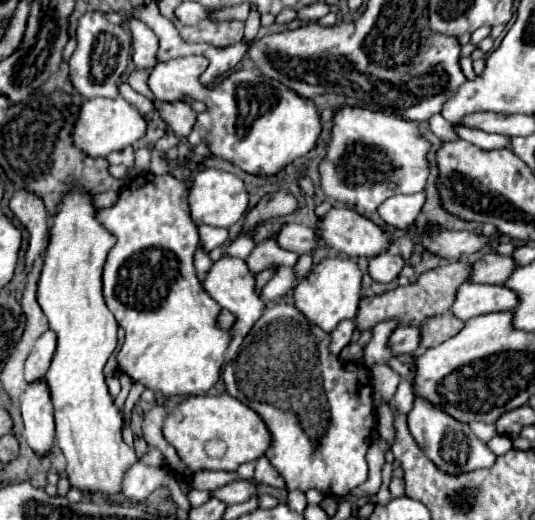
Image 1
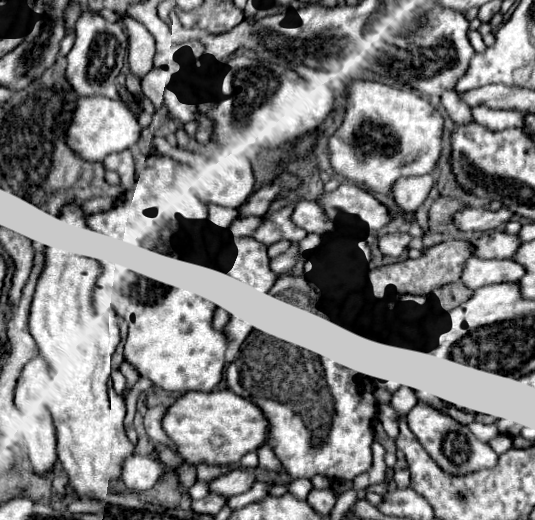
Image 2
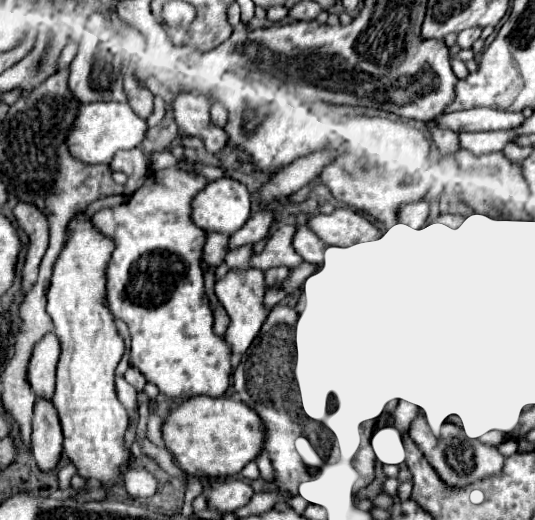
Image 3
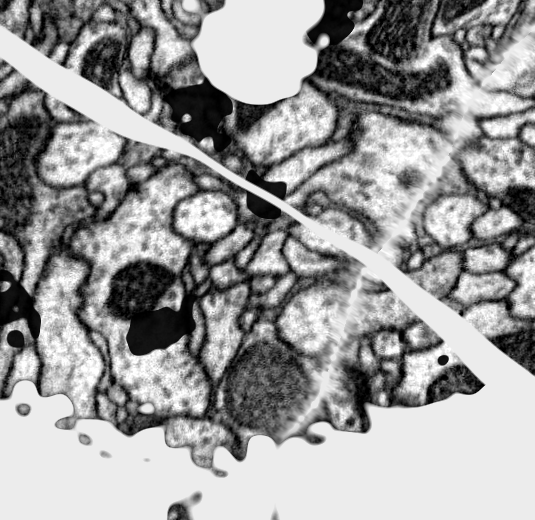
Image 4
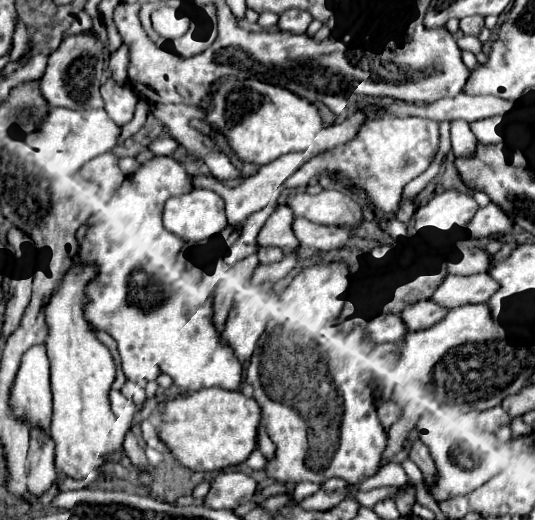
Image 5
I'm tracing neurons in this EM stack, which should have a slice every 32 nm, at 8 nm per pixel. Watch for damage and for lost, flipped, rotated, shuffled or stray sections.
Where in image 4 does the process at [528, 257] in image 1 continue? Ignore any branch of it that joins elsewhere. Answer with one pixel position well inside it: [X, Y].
[525, 243]

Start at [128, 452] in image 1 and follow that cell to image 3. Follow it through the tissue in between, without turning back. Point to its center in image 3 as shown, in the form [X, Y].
[94, 422]

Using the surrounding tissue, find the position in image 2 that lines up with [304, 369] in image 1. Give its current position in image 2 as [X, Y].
[306, 365]

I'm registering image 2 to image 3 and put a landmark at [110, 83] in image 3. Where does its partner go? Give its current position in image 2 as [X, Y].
[103, 79]

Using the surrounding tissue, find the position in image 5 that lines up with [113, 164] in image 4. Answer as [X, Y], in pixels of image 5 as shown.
[111, 152]

